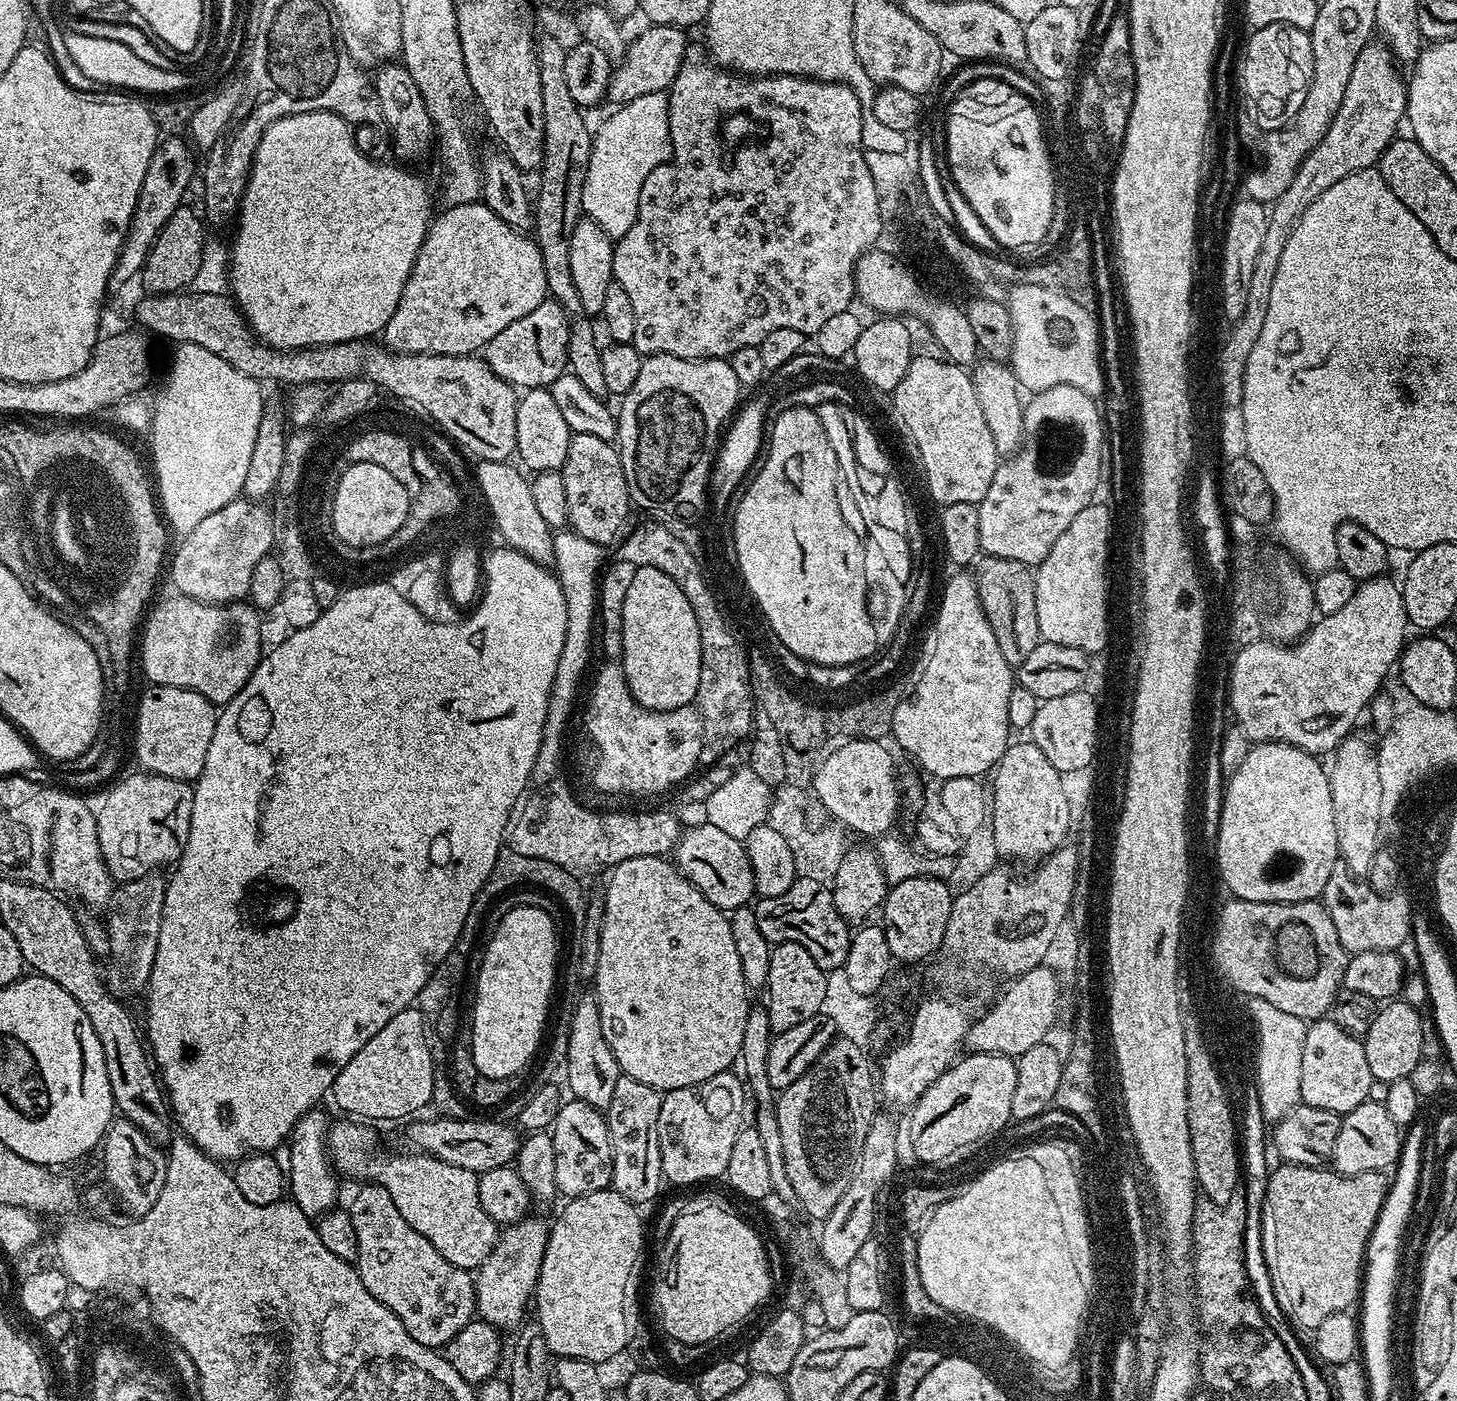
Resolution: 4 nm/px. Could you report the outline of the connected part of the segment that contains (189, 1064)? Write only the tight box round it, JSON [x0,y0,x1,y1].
[146,546,568,1162]

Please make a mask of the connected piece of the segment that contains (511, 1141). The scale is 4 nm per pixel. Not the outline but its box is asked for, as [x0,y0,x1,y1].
[407,1116,522,1174]

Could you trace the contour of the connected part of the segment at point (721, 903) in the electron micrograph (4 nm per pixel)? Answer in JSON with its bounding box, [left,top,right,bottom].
[674,824,757,914]

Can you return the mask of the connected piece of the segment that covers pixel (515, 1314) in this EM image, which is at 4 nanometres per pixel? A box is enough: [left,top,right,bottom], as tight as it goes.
[475,1214,550,1329]

